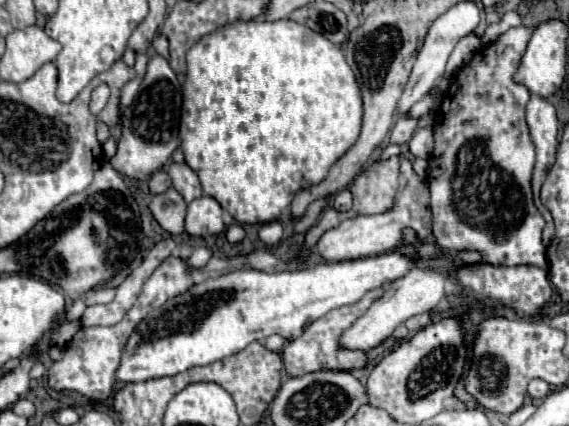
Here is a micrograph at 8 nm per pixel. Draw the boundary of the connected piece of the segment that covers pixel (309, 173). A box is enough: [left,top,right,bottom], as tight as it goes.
[179,19,361,224]

